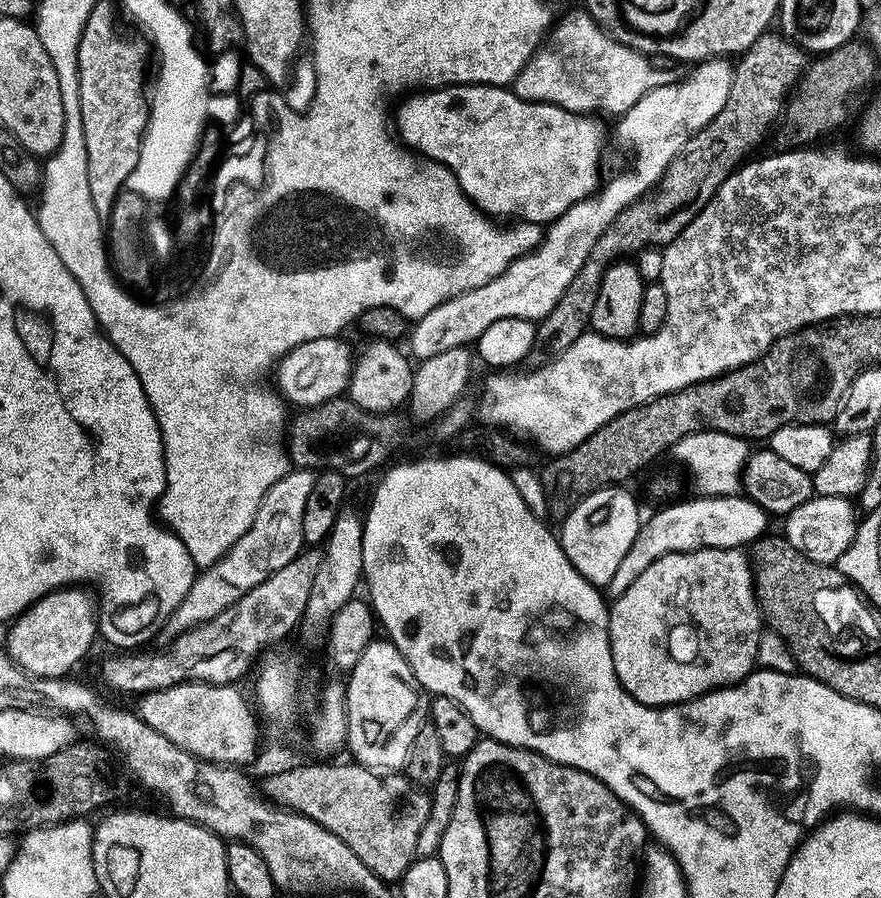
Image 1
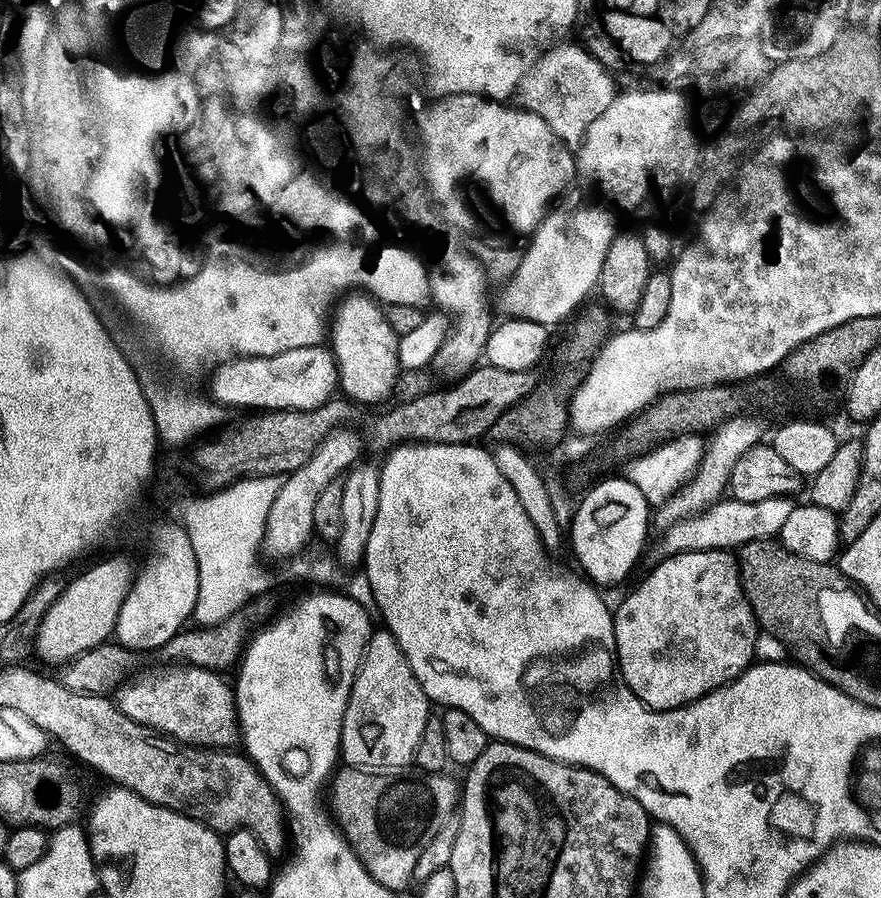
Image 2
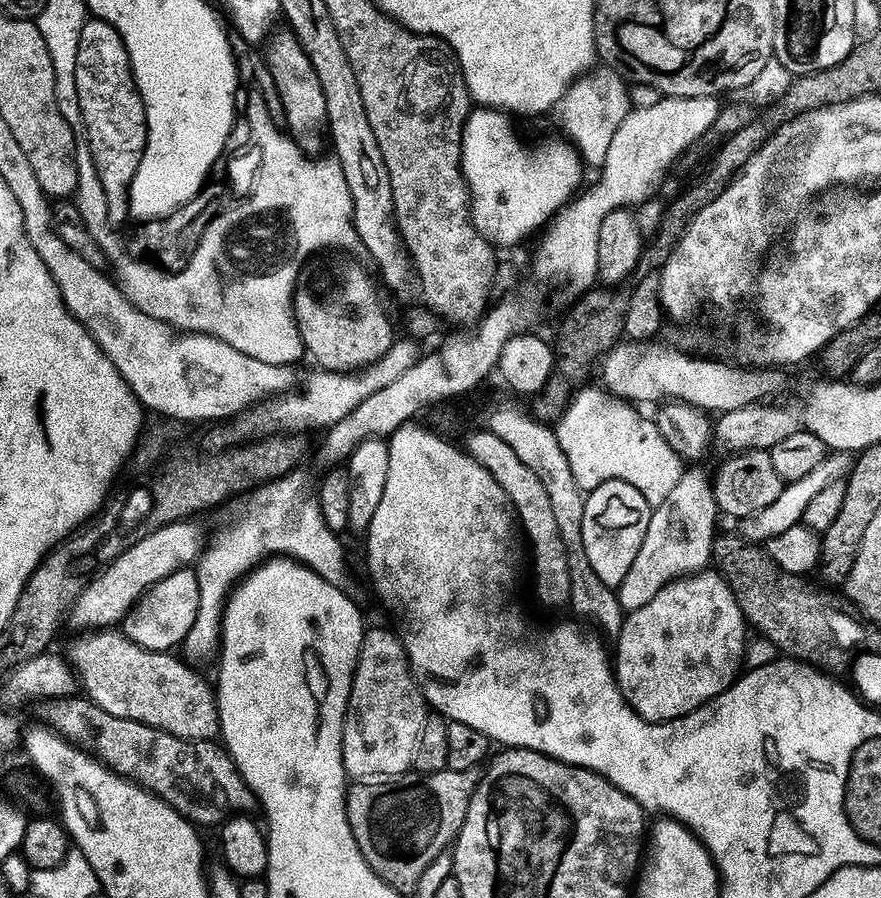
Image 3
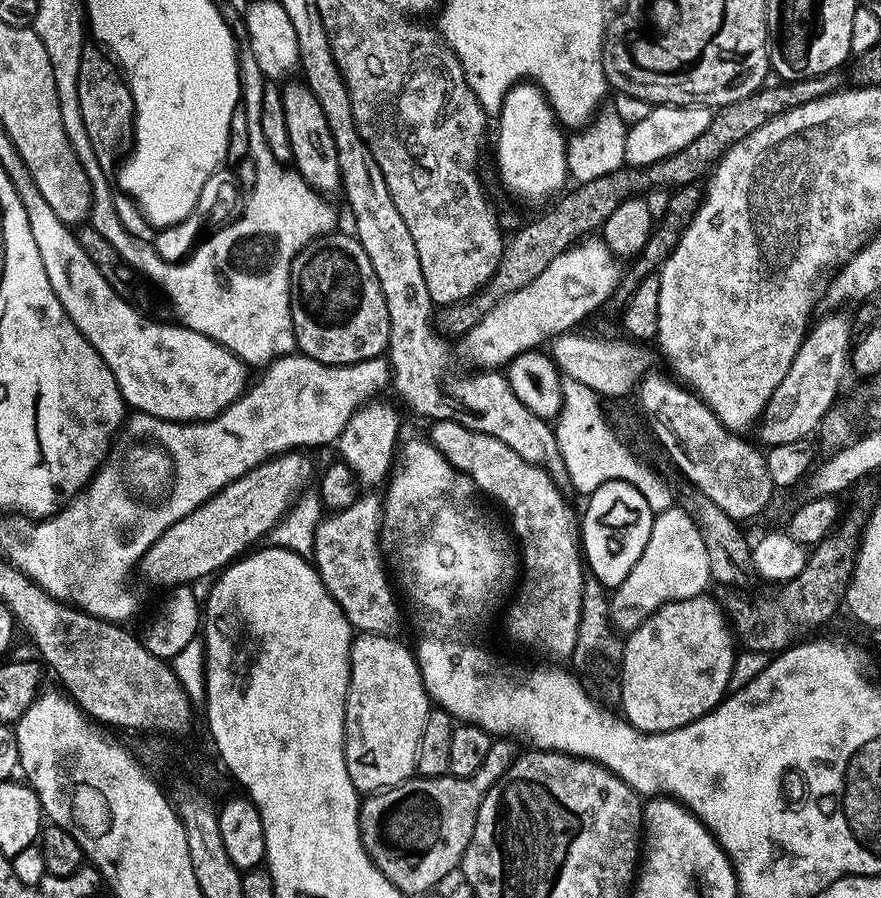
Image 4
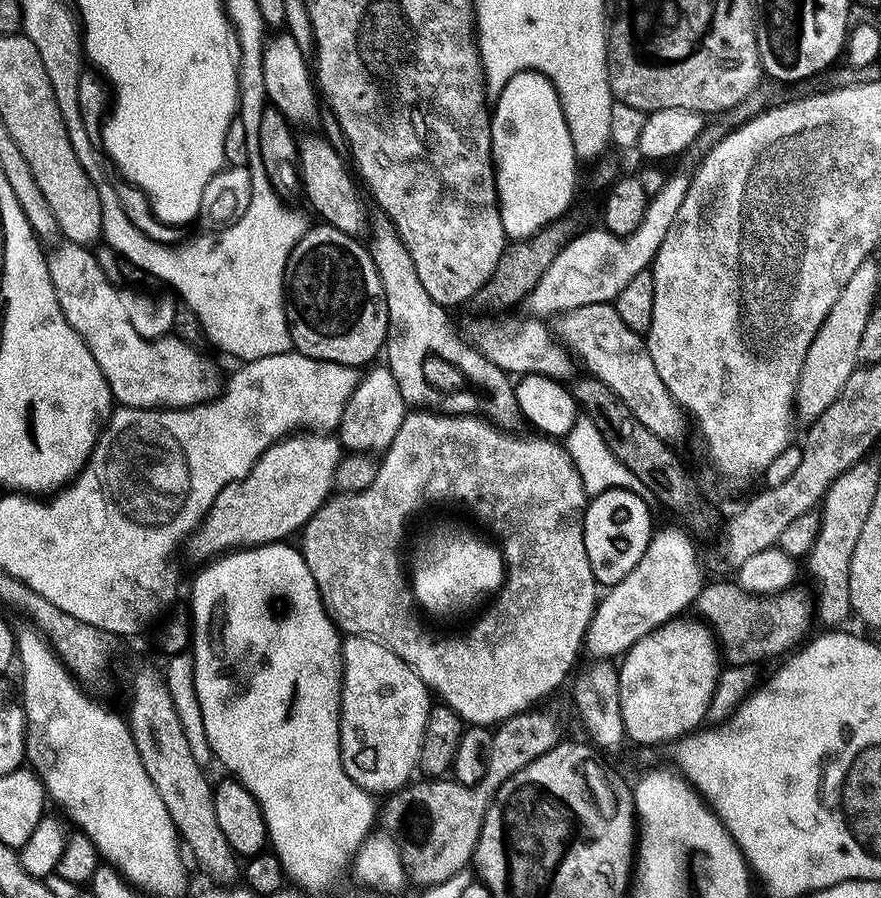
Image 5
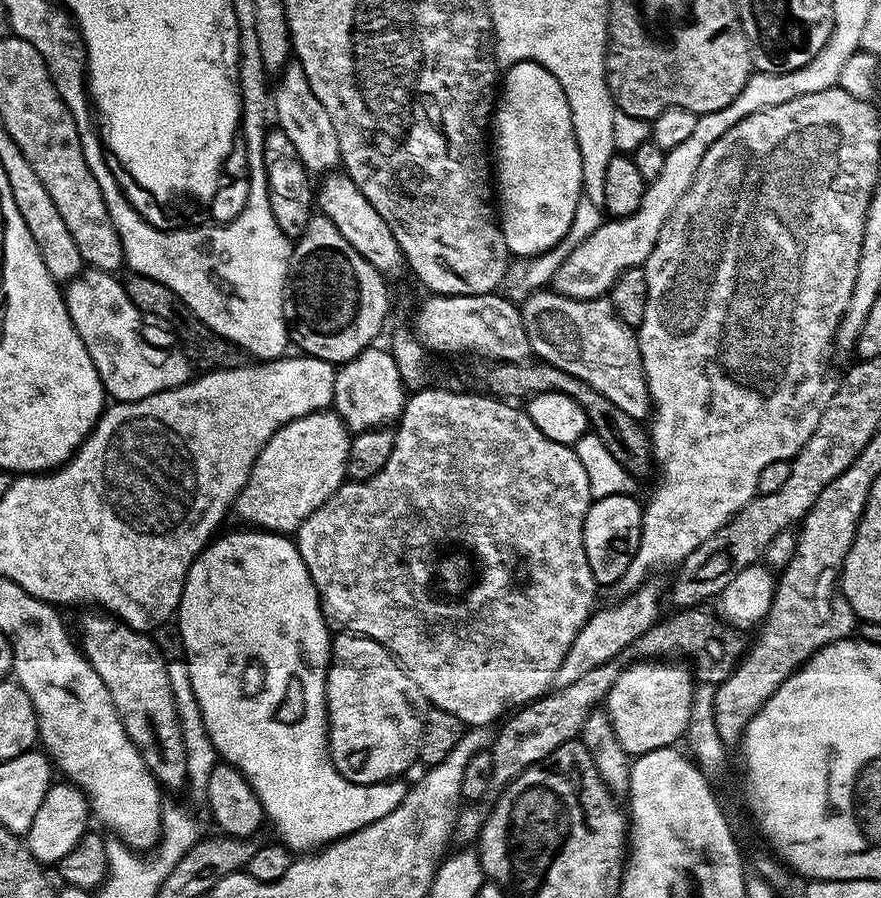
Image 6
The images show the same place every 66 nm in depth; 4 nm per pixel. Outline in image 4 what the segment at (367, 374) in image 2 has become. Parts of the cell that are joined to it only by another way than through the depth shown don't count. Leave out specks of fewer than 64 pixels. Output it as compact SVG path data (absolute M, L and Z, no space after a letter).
M333 230L330 232L316 235L293 260L288 273L288 282L290 285L290 310L292 311L292 329L296 335L296 347L301 353L310 358L314 358L323 364L353 364L354 362L362 362L369 360L375 356L385 355L388 346L388 335L390 334L390 314L386 314L386 298L382 298L382 286L378 282L378 278L374 274L374 266L370 266L370 258L366 258L366 250L362 250L360 241L355 235L348 236L341 230Z

